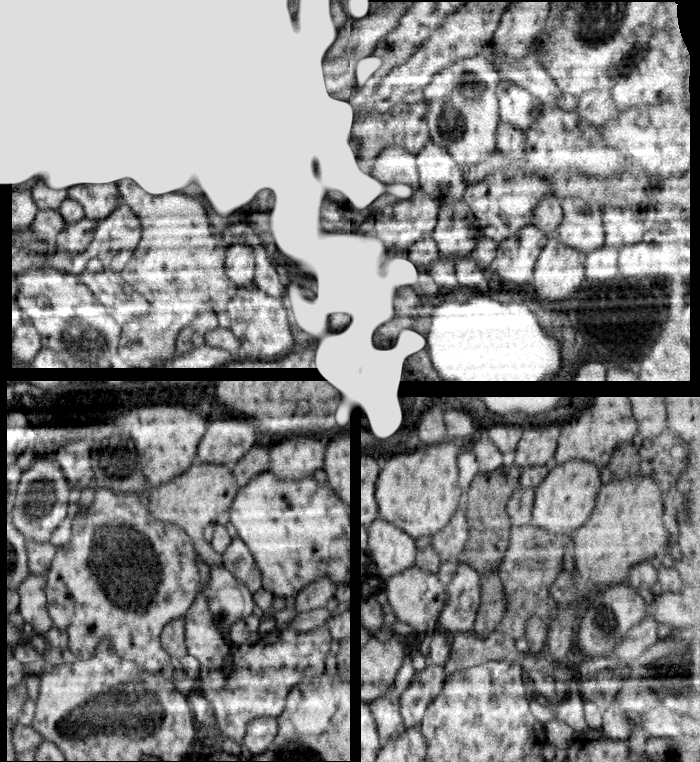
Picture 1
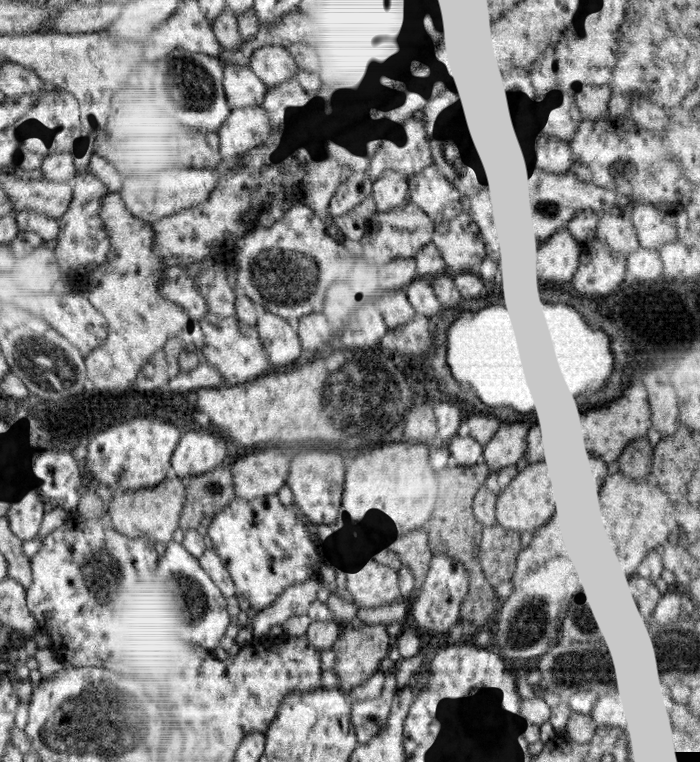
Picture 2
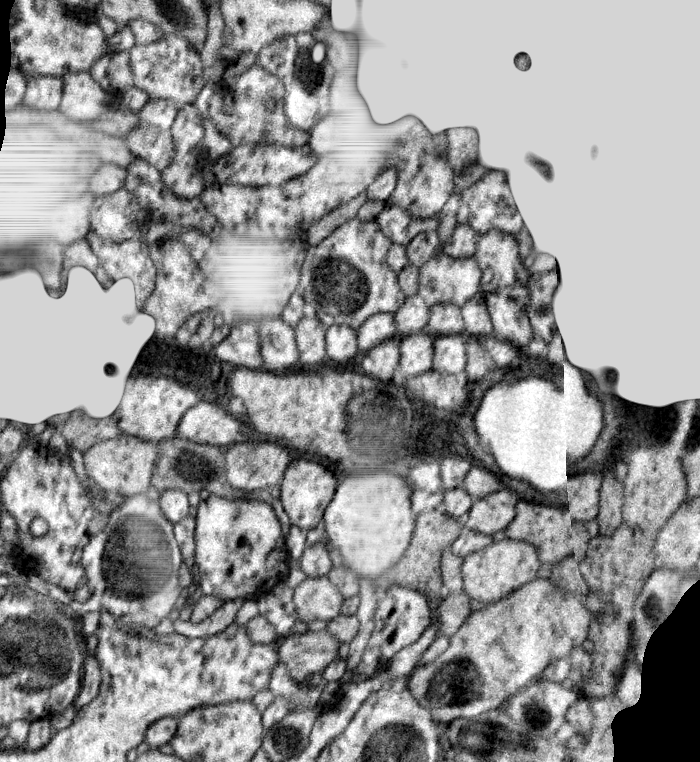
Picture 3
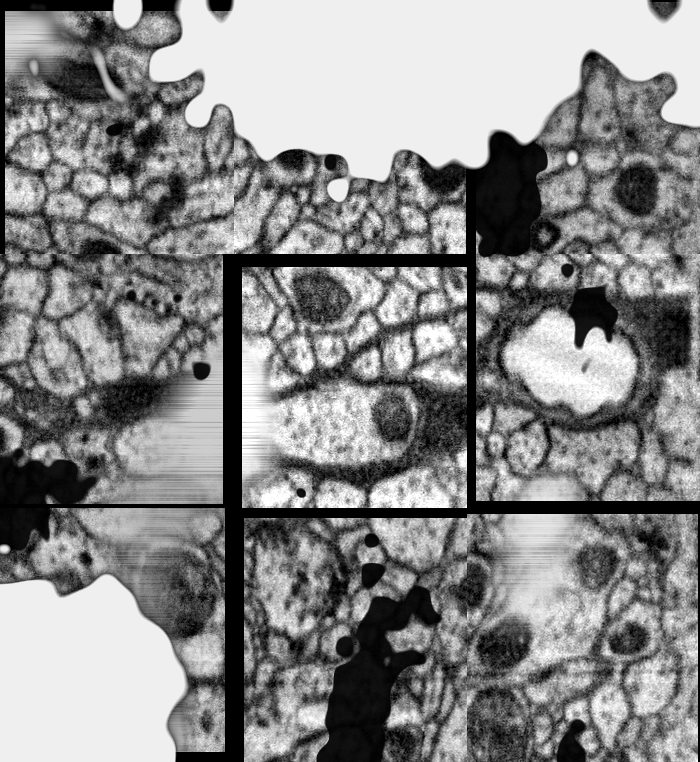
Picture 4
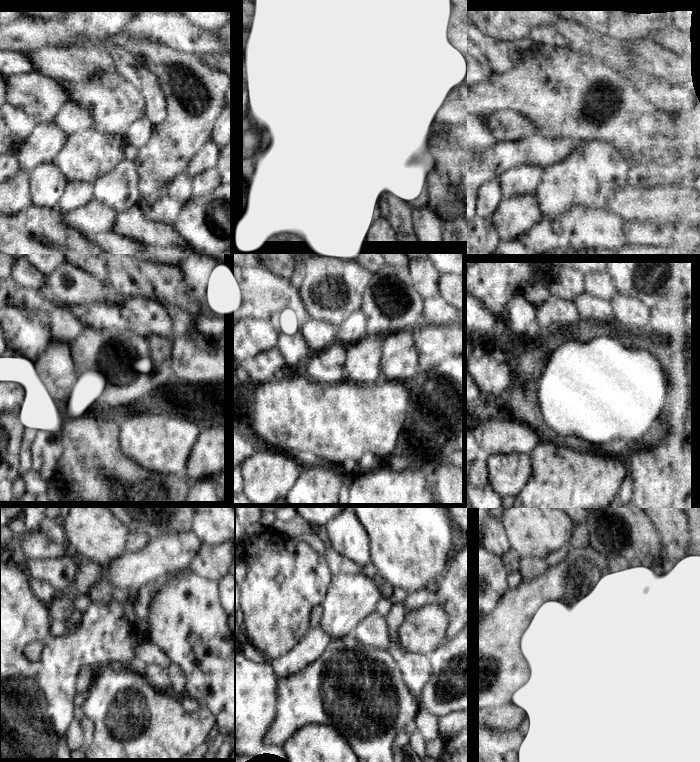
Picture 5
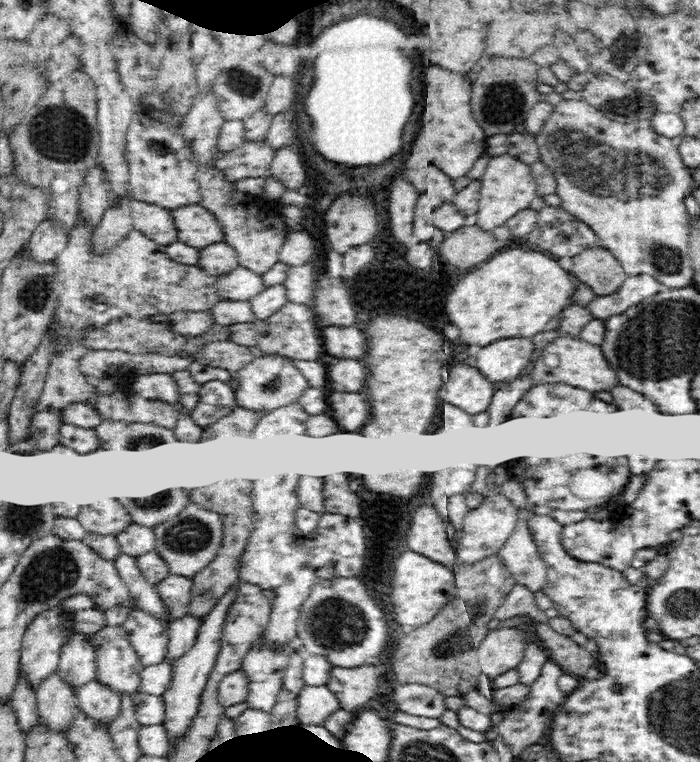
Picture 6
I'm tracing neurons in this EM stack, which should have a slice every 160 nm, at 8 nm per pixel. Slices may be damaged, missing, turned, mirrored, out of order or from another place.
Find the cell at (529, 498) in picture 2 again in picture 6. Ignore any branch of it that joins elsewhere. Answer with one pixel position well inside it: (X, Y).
(508, 185)

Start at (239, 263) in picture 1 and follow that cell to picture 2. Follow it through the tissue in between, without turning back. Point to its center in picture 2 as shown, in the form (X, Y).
(183, 291)

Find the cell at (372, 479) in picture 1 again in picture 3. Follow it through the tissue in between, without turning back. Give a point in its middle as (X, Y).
(307, 488)

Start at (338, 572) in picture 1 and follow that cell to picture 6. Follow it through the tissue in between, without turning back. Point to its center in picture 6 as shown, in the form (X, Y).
(564, 467)

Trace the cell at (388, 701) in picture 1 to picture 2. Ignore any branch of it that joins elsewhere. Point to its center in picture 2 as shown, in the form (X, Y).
(368, 718)

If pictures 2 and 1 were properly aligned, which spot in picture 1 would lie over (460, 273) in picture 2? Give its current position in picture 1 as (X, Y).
(461, 272)

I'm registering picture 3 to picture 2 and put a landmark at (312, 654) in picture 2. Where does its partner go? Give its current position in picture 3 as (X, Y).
(248, 646)

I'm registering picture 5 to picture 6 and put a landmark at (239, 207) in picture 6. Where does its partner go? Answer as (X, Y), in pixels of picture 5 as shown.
(521, 276)

